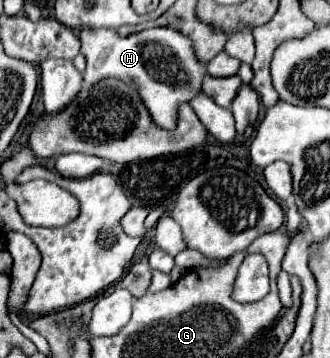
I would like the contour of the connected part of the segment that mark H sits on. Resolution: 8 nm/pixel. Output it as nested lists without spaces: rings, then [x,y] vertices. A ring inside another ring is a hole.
[[[85,27],[79,37],[81,53],[87,59],[85,83],[93,85],[103,77],[115,77],[125,83],[133,83],[133,87],[141,91],[141,99],[149,107],[155,123],[165,129],[175,127],[179,103],[189,101],[201,91],[205,65],[195,59],[191,41],[179,31],[173,31],[169,27],[155,27],[129,37],[121,37],[115,29]]]

